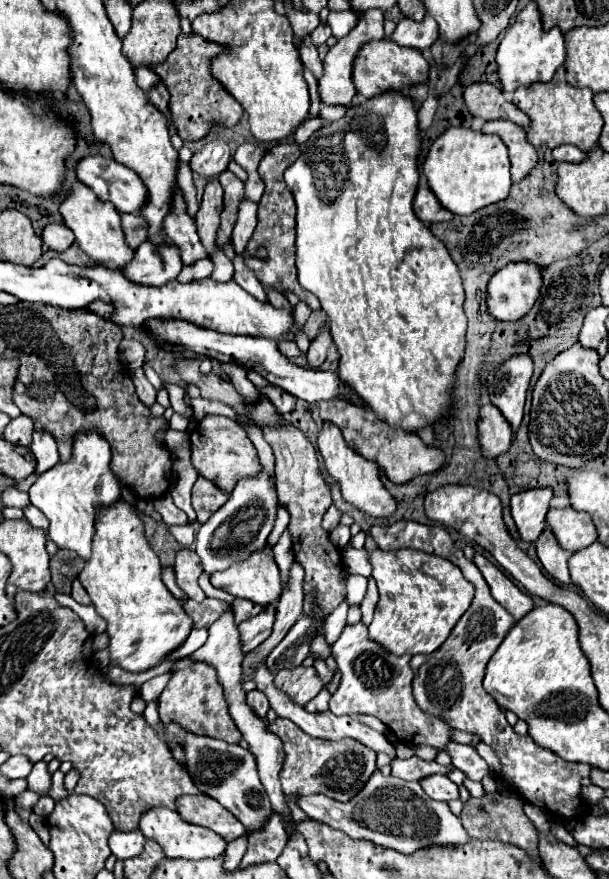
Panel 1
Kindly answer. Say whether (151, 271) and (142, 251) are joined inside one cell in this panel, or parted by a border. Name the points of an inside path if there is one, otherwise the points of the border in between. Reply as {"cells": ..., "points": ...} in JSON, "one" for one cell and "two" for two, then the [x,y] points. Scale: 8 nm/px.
{"cells":"one","points":[[151,265]]}

